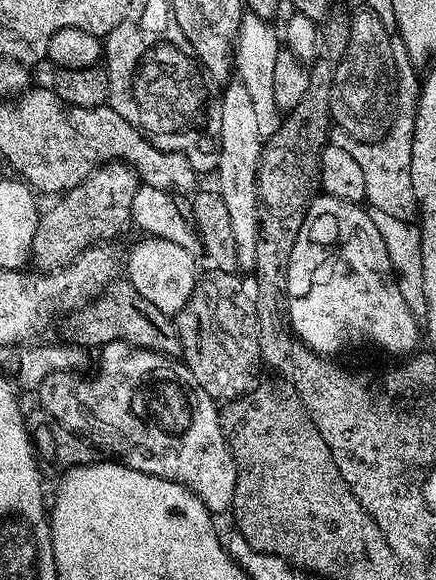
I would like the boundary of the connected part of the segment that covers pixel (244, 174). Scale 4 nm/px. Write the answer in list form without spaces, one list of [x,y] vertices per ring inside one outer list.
[[[233,80],[221,90],[221,123],[219,124],[221,148],[217,152],[215,189],[223,196],[223,205],[231,219],[231,229],[235,236],[235,248],[239,252],[238,267],[245,272],[252,271],[255,264],[255,252],[259,240],[261,207],[257,204],[257,169],[261,159],[263,139],[259,136],[259,127],[255,117],[255,107],[245,85]]]

